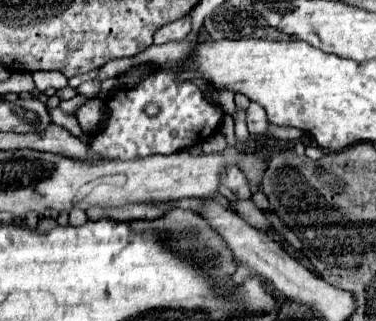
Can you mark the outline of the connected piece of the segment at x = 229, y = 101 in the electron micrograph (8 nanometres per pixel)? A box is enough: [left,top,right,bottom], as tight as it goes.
[218,89,237,115]

